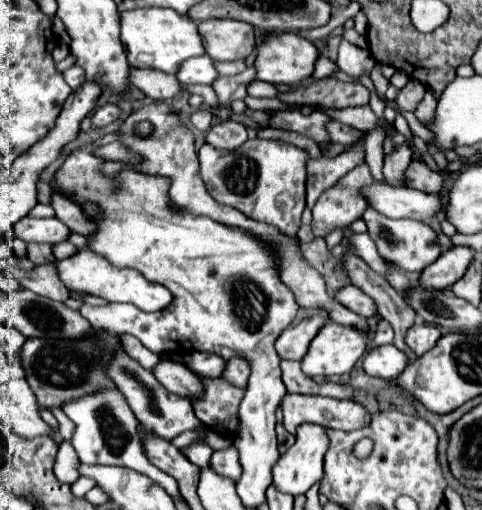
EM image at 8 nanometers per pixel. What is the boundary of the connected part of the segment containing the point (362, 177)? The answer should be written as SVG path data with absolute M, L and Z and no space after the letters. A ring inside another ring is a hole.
M366 163L352 169L340 183L326 189L312 207L312 231L316 237L326 237L332 229L348 227L354 219L360 219L368 209L368 203L360 195L364 185L372 183L372 175Z

